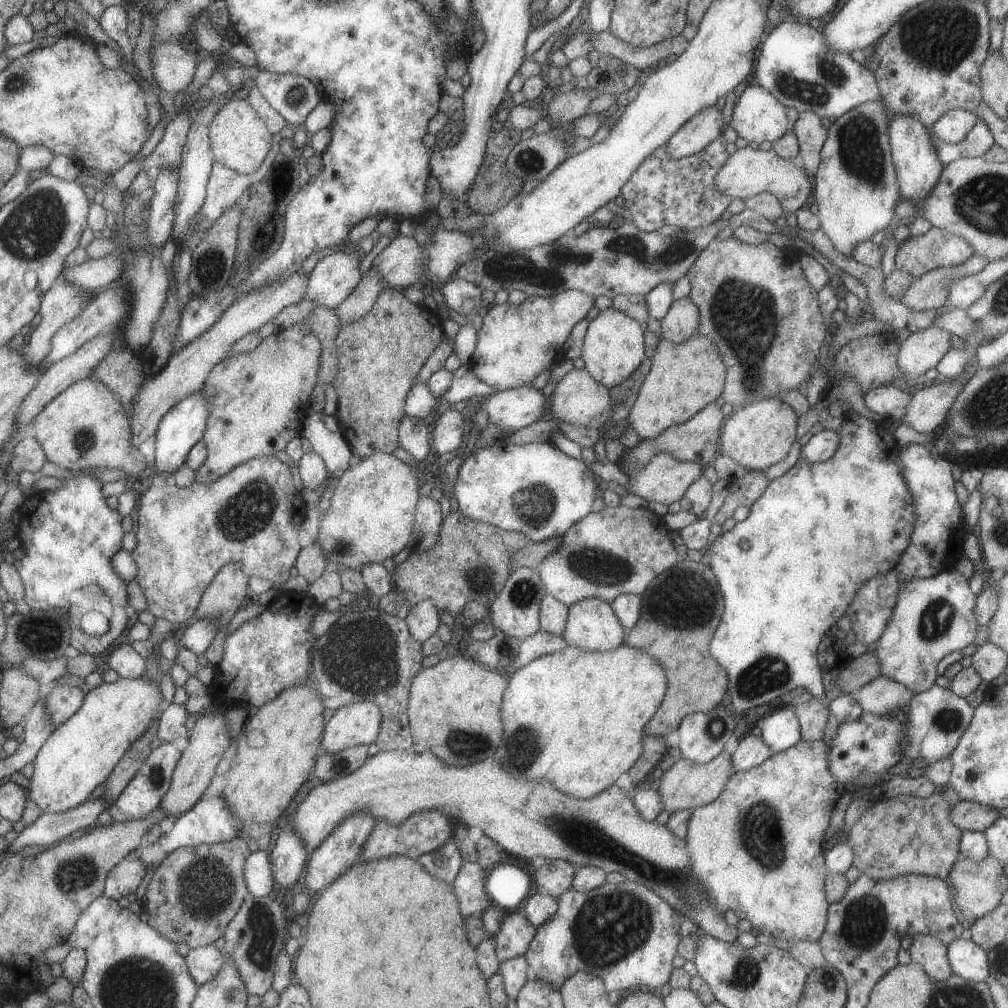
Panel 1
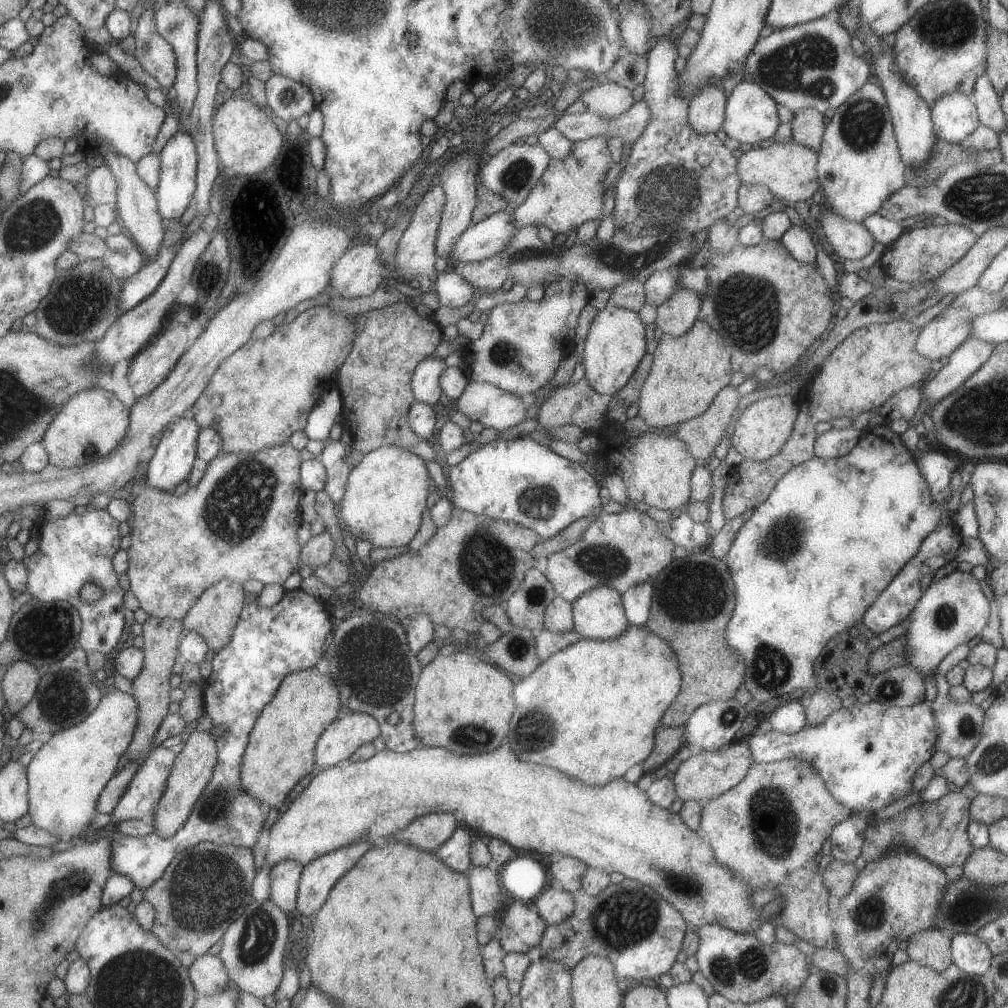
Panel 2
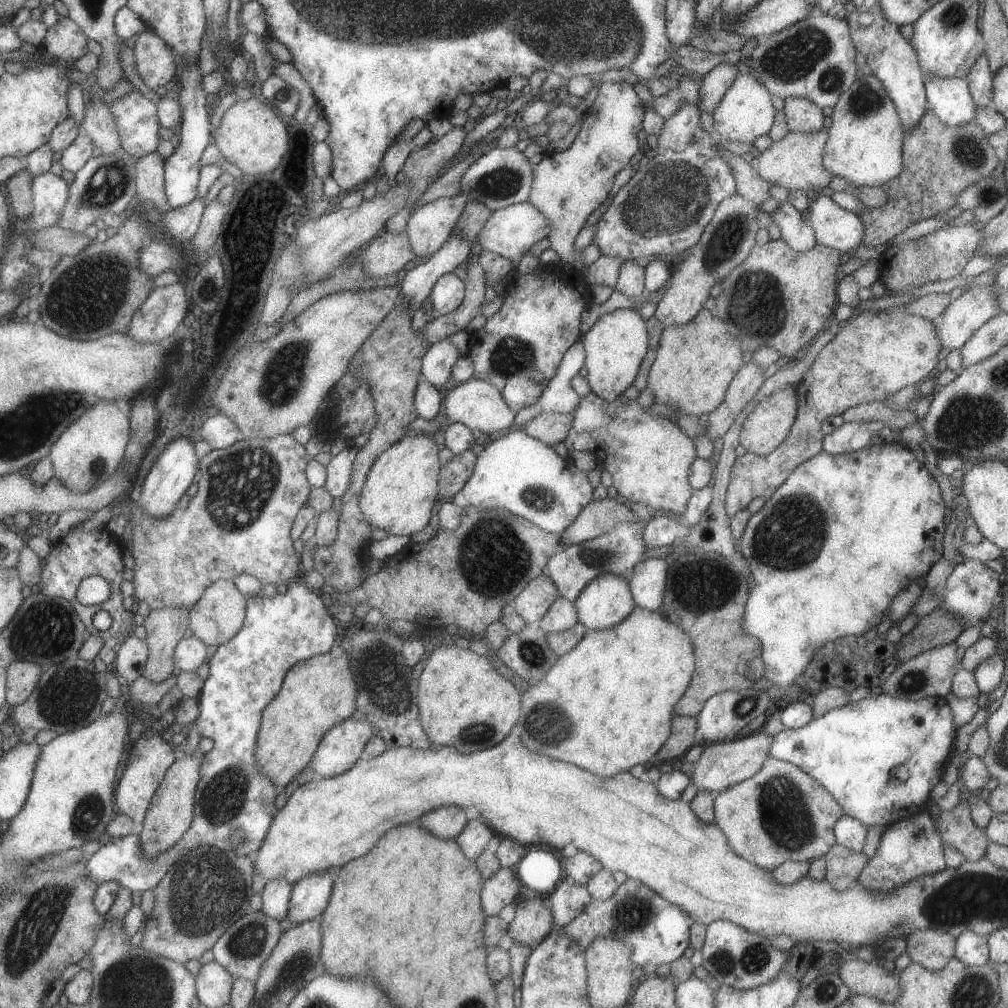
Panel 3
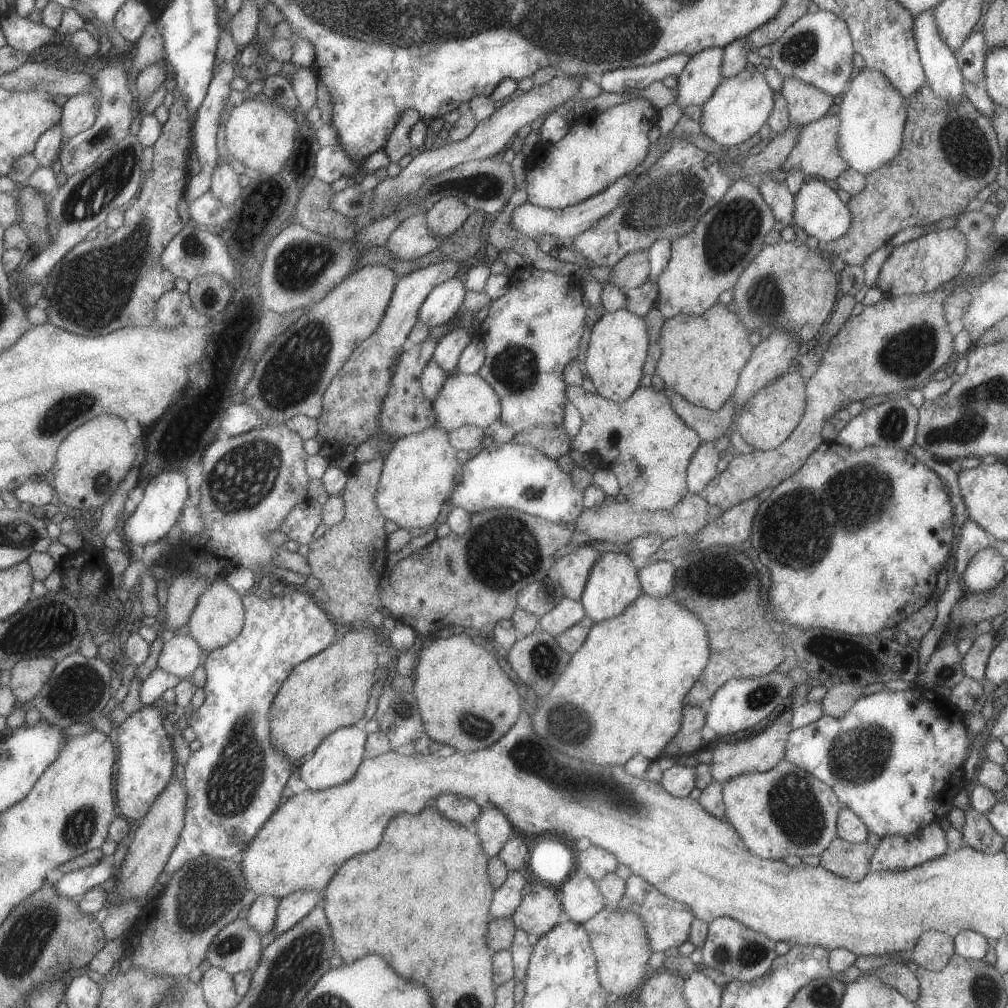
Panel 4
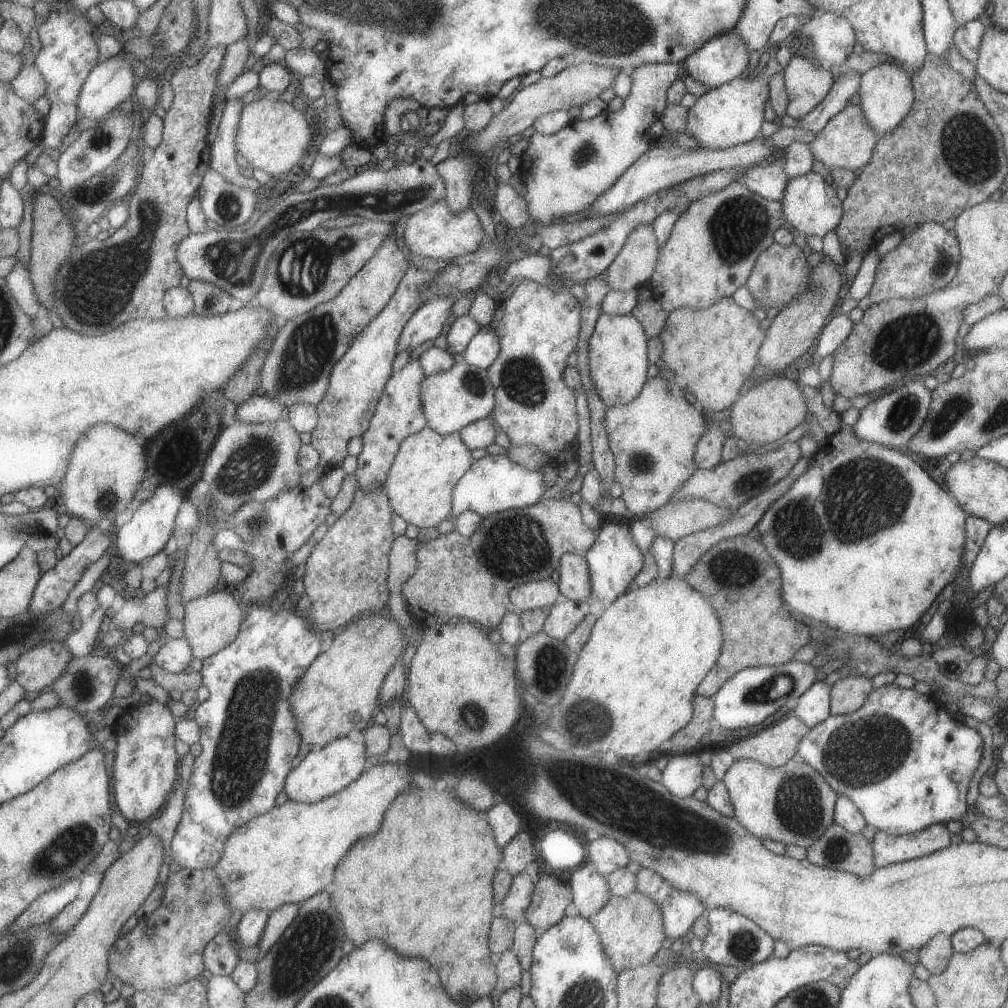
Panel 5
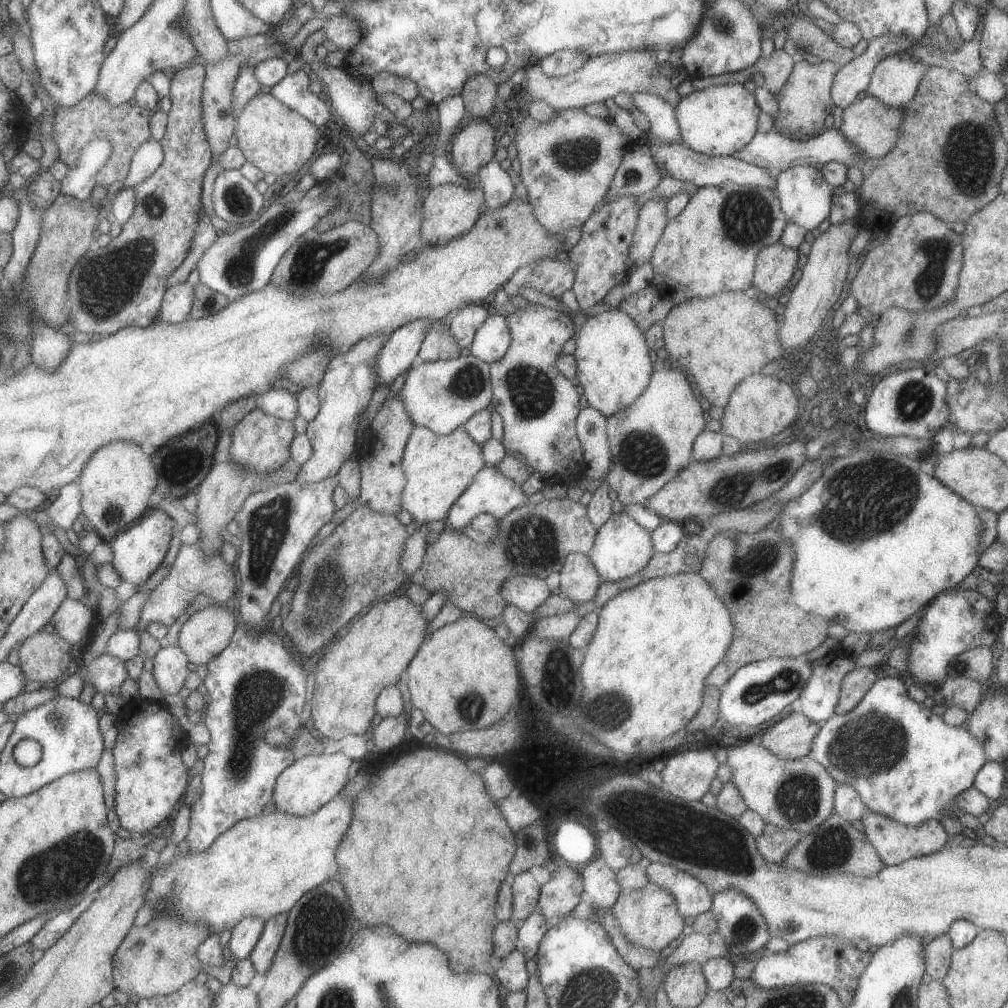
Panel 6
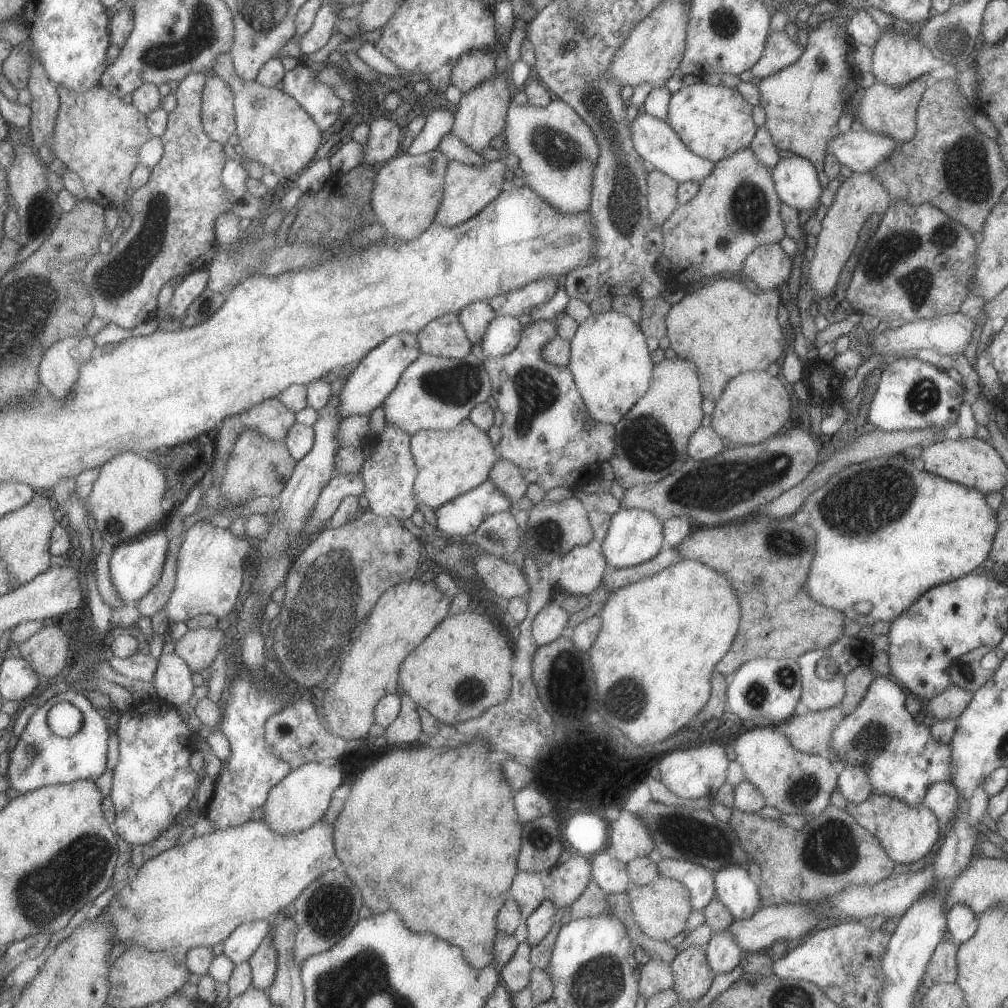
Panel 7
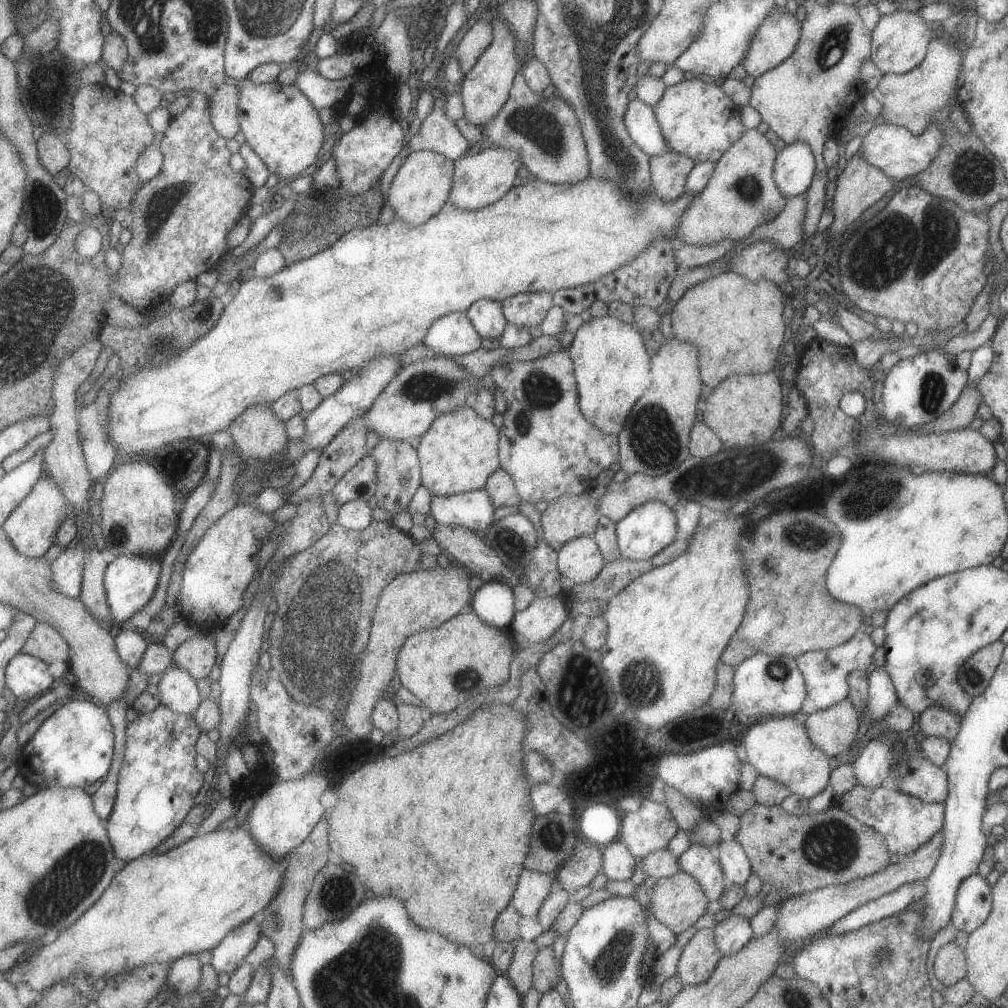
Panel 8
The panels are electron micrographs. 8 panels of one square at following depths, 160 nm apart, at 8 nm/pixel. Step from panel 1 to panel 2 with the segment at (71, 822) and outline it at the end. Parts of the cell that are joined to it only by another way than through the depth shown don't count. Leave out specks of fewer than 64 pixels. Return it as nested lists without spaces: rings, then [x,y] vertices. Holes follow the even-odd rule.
[[[127,761],[124,766],[121,766],[116,774],[112,776],[101,789],[97,797],[96,809],[101,814],[110,814],[117,804],[118,798],[121,798],[125,792],[128,782],[133,778],[135,771],[139,768],[141,762]]]

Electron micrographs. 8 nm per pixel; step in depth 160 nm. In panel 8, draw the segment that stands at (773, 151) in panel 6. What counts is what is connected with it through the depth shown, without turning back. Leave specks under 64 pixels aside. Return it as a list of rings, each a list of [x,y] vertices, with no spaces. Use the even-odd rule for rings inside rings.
[[[889,123],[873,125],[865,134],[860,144],[859,151],[862,157],[873,166],[879,168],[895,182],[904,182],[925,170],[925,167],[935,158],[938,149],[944,142],[942,126],[937,123],[929,123],[921,134],[913,136],[906,128]]]

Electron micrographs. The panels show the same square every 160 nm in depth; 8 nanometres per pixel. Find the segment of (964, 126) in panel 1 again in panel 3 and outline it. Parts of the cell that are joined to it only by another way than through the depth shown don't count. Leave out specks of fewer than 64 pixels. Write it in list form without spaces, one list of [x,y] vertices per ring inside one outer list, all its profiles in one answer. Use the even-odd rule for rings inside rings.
[[[925,77],[928,110],[945,126],[952,127],[974,120],[976,104],[965,78]]]

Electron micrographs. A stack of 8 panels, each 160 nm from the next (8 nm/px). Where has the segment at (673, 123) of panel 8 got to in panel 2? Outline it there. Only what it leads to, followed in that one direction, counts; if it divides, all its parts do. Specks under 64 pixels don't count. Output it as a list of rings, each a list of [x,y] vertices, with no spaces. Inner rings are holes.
[[[743,78],[726,98],[723,122],[720,128],[729,138],[734,138],[740,144],[757,144],[775,134],[780,123],[775,111],[776,102],[754,81]]]

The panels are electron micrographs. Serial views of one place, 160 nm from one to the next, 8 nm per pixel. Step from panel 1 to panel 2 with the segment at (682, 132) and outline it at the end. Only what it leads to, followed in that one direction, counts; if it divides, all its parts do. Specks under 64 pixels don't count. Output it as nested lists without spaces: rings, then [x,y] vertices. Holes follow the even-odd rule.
[[[712,83],[703,85],[688,104],[688,123],[697,134],[715,133],[723,122],[726,97]]]

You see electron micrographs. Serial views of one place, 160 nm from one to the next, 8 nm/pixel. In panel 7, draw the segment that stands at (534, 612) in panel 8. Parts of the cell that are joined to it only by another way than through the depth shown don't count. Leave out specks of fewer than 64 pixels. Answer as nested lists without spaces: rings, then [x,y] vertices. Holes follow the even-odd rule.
[[[551,599],[535,614],[531,623],[532,639],[536,647],[549,644],[561,634],[568,634],[567,626],[569,615],[561,605]]]

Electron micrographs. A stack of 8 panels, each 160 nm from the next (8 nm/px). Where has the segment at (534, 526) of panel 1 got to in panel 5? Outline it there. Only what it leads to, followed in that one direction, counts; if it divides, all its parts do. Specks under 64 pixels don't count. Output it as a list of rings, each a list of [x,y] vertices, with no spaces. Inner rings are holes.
[[[487,454],[474,460],[456,482],[452,490],[451,515],[457,517],[465,511],[472,511],[483,518],[508,509],[524,508],[542,499],[546,489],[539,470],[528,471],[518,463],[511,462],[508,455]]]

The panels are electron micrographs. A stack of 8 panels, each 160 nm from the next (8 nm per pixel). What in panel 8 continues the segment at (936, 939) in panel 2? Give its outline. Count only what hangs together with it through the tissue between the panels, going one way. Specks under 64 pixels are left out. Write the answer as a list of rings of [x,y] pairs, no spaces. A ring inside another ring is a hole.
[[[947,943],[936,952],[933,972],[944,987],[966,978],[966,956],[963,948],[955,943]]]

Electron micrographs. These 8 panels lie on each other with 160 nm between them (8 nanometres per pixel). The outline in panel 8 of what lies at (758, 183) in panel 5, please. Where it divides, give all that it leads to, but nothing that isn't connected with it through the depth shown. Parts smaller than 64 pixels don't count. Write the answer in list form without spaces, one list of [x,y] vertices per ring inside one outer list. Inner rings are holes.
[[[635,97],[627,103],[622,121],[633,142],[647,156],[669,150],[658,129],[652,108],[642,100]]]

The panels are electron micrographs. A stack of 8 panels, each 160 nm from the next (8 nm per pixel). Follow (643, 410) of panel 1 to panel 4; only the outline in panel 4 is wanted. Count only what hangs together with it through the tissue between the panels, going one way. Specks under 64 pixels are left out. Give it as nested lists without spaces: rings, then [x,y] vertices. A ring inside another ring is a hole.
[[[716,302],[699,316],[673,315],[671,318],[664,319],[660,328],[658,340],[660,357],[656,362],[656,372],[664,381],[665,387],[673,389],[691,404],[716,411],[733,394],[738,374],[752,353],[753,347],[747,341],[748,333],[747,329],[739,322],[739,318],[727,309],[726,304],[720,302]]]

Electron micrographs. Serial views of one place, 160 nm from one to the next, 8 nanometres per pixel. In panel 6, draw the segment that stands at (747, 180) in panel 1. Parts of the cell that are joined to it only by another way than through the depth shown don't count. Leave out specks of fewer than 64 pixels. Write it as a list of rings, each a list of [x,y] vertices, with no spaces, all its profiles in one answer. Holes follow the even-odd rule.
[[[866,94],[862,100],[855,100],[849,106],[837,112],[832,122],[845,138],[852,142],[862,152],[864,158],[882,157],[893,150],[903,118],[903,108],[888,107],[873,95]]]

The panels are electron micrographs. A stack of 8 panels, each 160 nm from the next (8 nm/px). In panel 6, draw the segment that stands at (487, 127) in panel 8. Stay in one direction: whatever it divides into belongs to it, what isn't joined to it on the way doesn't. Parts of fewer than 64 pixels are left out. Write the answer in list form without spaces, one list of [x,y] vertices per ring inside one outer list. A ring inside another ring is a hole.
[[[583,109],[558,110],[553,120],[541,124],[525,114],[515,124],[519,180],[526,187],[533,216],[547,234],[581,228],[596,205],[603,201],[622,156],[633,146],[611,120],[586,114]]]

